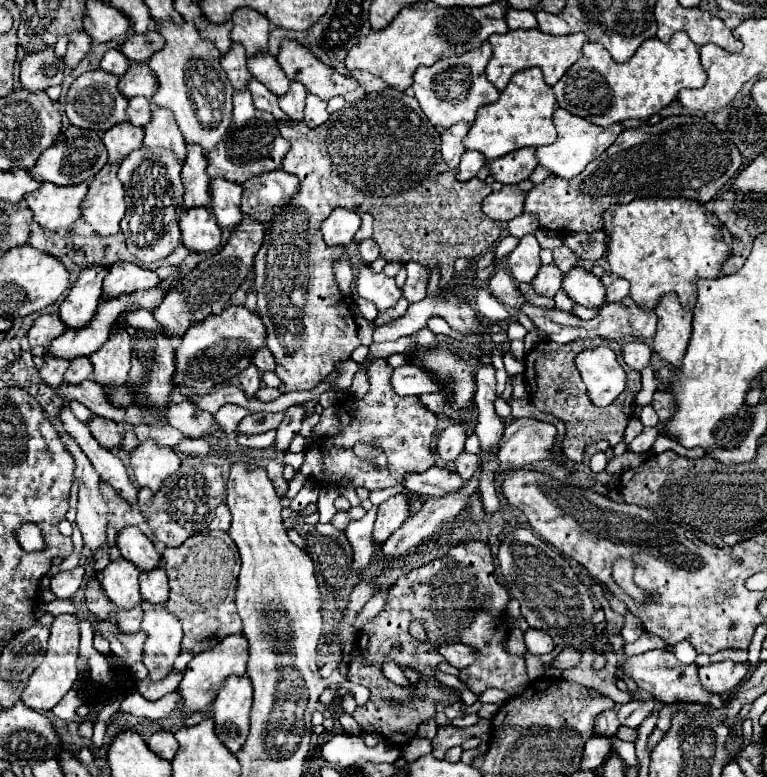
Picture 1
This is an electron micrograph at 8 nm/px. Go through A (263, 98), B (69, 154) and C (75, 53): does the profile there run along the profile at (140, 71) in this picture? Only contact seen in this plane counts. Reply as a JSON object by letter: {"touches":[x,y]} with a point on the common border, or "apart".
{"A":"apart","B":"apart","C":"apart"}

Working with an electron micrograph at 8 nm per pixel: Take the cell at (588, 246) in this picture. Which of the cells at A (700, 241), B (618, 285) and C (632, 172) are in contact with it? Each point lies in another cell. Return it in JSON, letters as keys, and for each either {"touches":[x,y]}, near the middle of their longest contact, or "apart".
{"A":{"touches":[607,243]},"B":"apart","C":{"touches":[584,231]}}

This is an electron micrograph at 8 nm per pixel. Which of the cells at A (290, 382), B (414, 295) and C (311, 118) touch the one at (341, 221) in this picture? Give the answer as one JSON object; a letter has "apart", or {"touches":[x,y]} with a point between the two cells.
{"A":{"touches":[326,218]},"B":"apart","C":"apart"}

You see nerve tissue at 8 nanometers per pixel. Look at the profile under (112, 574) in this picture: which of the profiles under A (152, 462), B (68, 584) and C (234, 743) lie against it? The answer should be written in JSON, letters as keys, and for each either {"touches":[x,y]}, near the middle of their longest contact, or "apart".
{"A":"apart","B":"apart","C":"apart"}

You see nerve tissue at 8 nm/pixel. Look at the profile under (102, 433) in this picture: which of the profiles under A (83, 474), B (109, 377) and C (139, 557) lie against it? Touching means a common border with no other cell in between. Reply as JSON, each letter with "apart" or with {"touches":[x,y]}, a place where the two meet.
{"A":"apart","B":"apart","C":"apart"}

